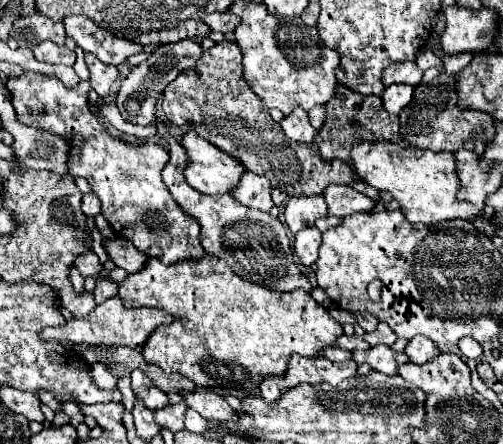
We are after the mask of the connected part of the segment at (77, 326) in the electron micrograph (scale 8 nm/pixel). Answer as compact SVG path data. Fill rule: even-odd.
M114 296L114 298L108 298L104 304L98 304L88 316L72 318L60 328L46 328L40 336L46 340L68 340L72 344L86 342L86 344L106 346L106 348L126 346L126 348L142 352L148 336L158 326L170 324L170 322L172 322L172 316L164 310L158 310L158 308L124 308L122 300L118 296Z

